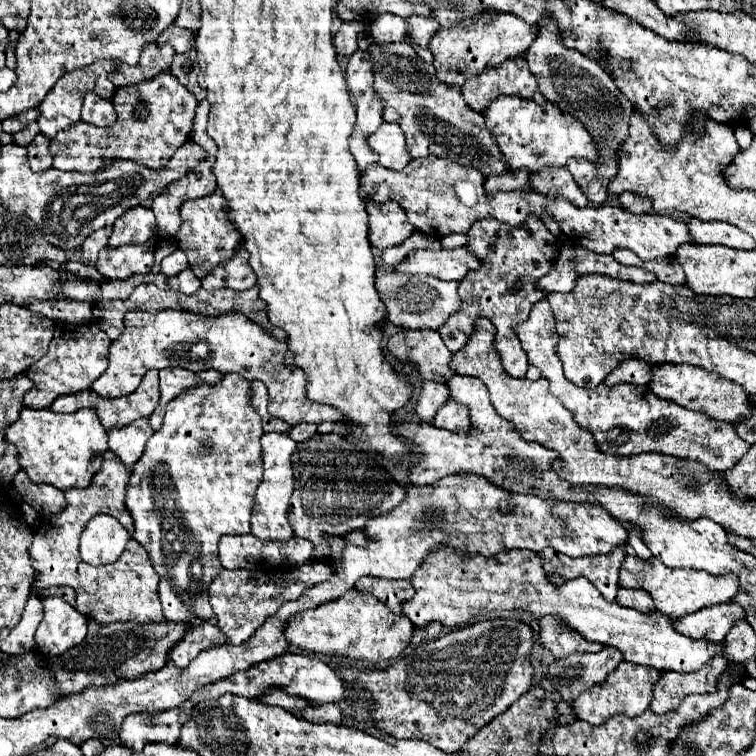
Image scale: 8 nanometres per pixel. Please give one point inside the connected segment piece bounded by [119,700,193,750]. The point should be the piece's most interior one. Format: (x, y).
(138, 729)

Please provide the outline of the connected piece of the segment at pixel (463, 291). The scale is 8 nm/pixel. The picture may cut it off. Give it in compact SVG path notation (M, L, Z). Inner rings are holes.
M531 218L531 222L523 226L523 230L513 230L513 226L495 220L475 222L475 228L471 228L467 236L467 250L481 258L483 266L469 274L463 282L459 282L461 308L451 314L451 318L437 332L441 334L445 346L451 352L457 352L467 344L469 336L473 334L473 322L477 318L489 318L497 330L493 346L501 356L503 368L513 378L523 378L527 372L527 356L523 354L523 348L517 342L519 338L515 338L513 326L515 322L525 322L533 304L543 298L543 294L535 290L535 282L545 276L555 264L555 258L561 250L561 238L553 236L545 228L545 224L539 222L539 218ZM517 280L523 280L523 290L513 294L513 286Z

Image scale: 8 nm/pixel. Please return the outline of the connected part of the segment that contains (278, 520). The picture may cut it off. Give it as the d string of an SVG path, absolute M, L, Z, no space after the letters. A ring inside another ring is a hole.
M265 434L261 438L261 450L263 450L263 456L261 456L263 480L255 496L255 510L251 516L251 534L255 534L261 540L289 540L291 526L287 522L287 510L289 510L289 498L295 488L293 468L291 468L291 454L295 450L295 442L287 438L287 434Z

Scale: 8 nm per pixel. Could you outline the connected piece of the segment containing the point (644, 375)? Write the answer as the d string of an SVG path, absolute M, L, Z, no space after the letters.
M627 360L627 362L621 362L621 366L617 366L605 378L605 384L607 386L615 386L615 384L621 384L621 382L641 384L641 382L649 382L649 380L651 380L651 366L647 362Z

